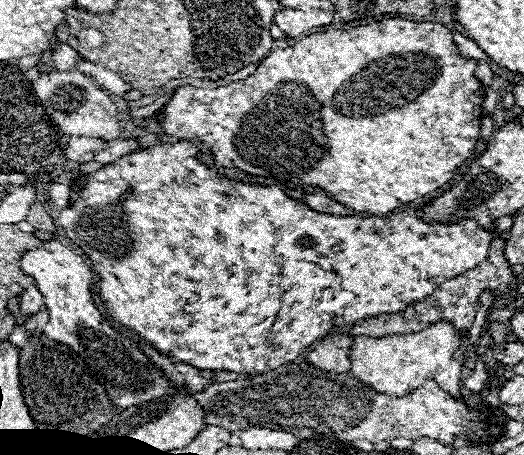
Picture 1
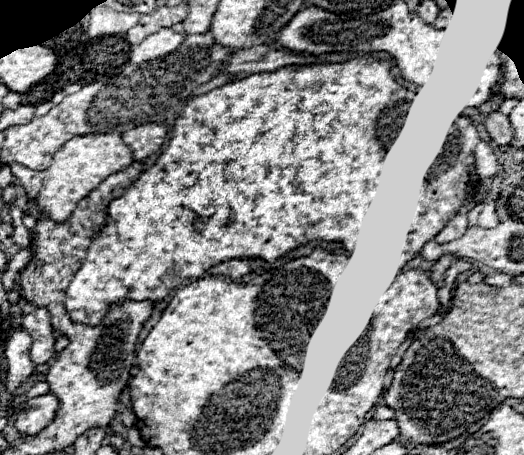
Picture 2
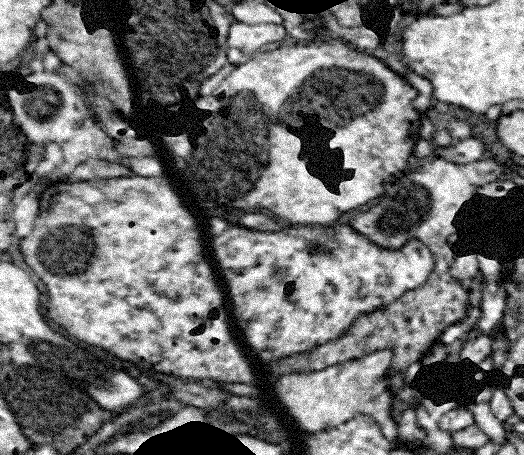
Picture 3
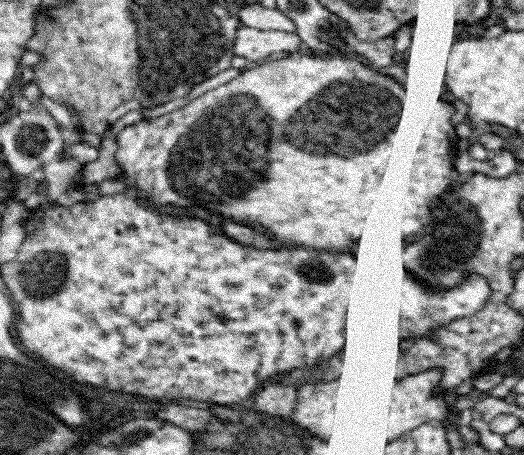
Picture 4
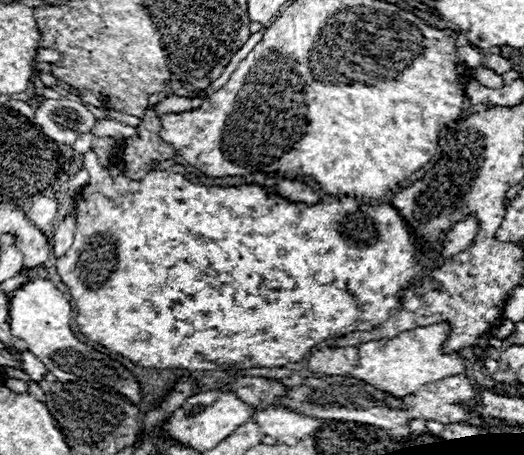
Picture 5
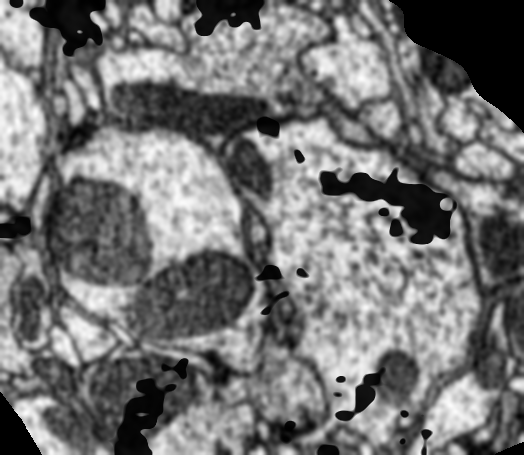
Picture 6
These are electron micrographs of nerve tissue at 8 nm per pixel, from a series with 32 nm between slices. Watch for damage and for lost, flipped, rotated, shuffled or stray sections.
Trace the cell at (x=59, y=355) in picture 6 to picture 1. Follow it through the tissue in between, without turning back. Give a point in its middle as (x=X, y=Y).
(x=305, y=0)

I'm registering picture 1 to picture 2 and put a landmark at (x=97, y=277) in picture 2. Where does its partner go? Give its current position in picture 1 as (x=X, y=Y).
(x=444, y=260)

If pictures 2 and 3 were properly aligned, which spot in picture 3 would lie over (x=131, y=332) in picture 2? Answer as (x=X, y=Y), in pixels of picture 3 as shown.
(x=383, y=212)

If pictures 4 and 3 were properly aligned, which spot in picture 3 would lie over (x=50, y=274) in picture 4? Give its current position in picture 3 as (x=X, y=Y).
(x=70, y=250)

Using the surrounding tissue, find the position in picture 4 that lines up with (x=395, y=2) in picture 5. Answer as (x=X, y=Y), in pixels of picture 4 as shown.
(x=384, y=75)

